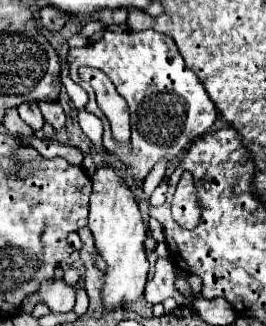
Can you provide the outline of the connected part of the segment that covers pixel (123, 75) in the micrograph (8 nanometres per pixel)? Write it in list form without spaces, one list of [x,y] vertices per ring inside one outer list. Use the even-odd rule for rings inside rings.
[[[106,29],[102,41],[80,49],[70,49],[66,61],[70,67],[70,79],[88,93],[88,103],[84,109],[98,115],[104,123],[104,149],[122,161],[138,185],[142,185],[146,175],[160,159],[166,159],[168,165],[174,165],[186,151],[188,143],[192,145],[202,133],[206,133],[218,117],[214,103],[210,97],[206,97],[200,79],[186,67],[174,39],[152,29],[140,33],[116,33]],[[80,65],[104,71],[112,79],[116,91],[126,99],[132,117],[130,151],[114,143],[110,135],[110,123],[96,103],[94,89],[78,77]]]

